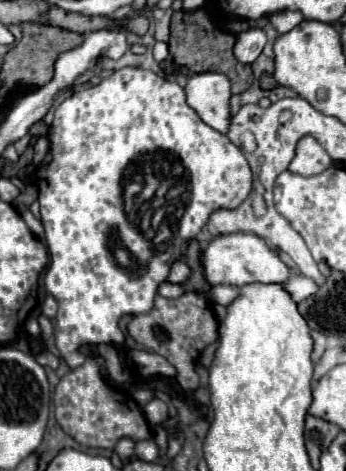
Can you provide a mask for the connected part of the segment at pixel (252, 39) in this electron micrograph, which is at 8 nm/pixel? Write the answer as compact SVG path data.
M250 29L238 35L238 41L234 45L234 55L238 61L250 65L258 59L264 45L266 45L266 33L262 29Z

